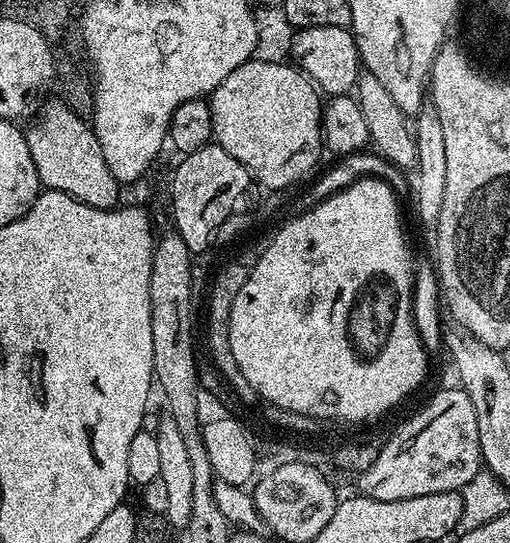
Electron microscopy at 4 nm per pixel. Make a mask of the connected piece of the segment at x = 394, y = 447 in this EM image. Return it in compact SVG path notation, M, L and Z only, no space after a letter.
M459 386L453 388L444 388L441 392L436 392L428 400L428 405L421 412L416 412L400 429L397 430L396 436L388 436L384 442L384 449L374 458L374 462L366 471L359 473L360 480L359 491L370 498L378 498L382 502L394 502L402 498L418 498L418 494L442 494L443 492L460 492L479 472L482 471L482 457L480 454L480 443L478 442L478 422L474 414L474 406L470 402L467 392Z

